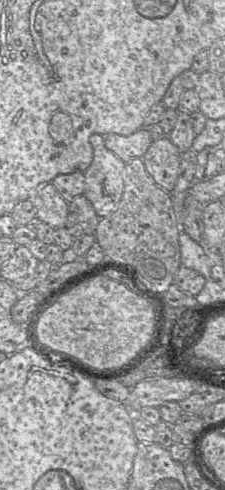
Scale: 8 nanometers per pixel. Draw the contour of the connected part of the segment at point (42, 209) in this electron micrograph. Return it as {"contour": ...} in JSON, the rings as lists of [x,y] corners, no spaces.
{"contour":[[[51,182],[40,186],[32,195],[31,201],[36,209],[36,221],[43,221],[55,229],[65,227],[69,203]]]}

